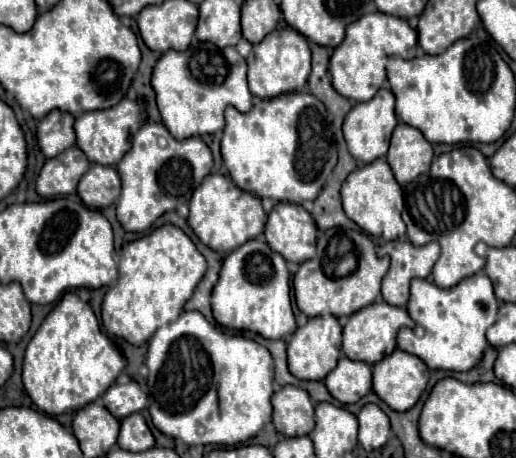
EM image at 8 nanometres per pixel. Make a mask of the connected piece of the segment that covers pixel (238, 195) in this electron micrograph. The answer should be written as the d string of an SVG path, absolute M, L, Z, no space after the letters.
M210 174L192 194L188 224L202 244L220 254L228 254L242 246L246 240L256 238L264 230L266 212L258 196L236 188L236 184L228 176Z

